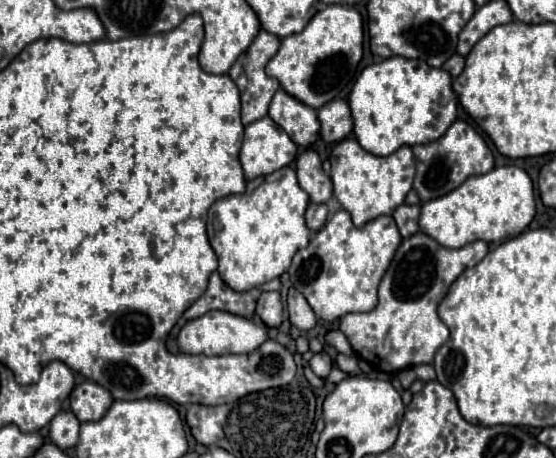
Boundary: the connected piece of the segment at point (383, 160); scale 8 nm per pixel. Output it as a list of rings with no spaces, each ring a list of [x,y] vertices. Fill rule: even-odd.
[[[347,137],[337,143],[329,155],[331,161],[331,181],[335,187],[335,197],[343,209],[347,209],[357,227],[379,215],[391,215],[411,191],[413,175],[415,175],[415,159],[411,147],[401,147],[387,157],[377,157],[365,149],[361,149],[359,141]]]

